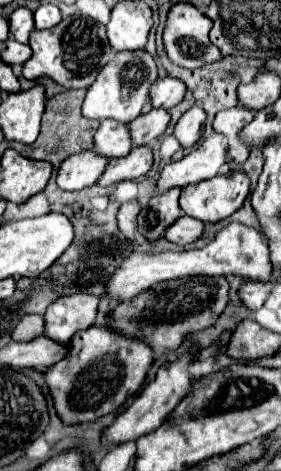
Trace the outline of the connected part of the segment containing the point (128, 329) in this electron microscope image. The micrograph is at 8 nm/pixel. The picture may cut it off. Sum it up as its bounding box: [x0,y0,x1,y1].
[111,276,229,350]

